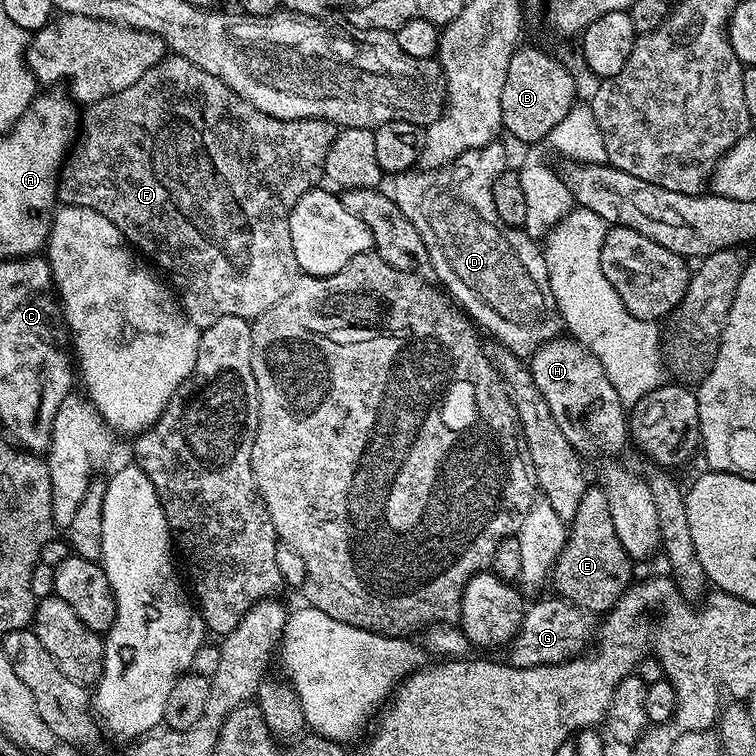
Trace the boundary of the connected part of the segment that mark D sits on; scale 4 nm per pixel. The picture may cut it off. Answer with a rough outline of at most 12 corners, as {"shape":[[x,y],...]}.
{"shape":[[493,142],[393,175],[431,271],[528,358],[561,335],[541,245],[494,210]]}

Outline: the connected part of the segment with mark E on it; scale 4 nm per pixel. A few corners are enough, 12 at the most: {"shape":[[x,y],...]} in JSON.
{"shape":[[607,515],[582,525],[552,567],[559,599],[607,614],[633,561]]}

